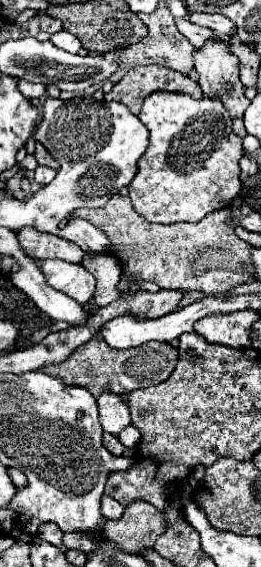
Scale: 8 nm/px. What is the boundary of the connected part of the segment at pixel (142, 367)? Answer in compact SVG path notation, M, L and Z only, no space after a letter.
M96 337L96 339L90 339L88 343L84 343L80 349L76 349L66 361L62 361L58 365L44 367L40 371L50 373L54 377L60 377L68 385L86 387L94 397L98 397L104 389L108 389L116 395L126 395L126 393L132 393L140 387L158 385L158 383L166 381L172 375L176 361L178 361L178 349L172 347L170 343L164 343L164 341L144 343L140 347L116 351L116 349L108 347L104 343L104 339Z

